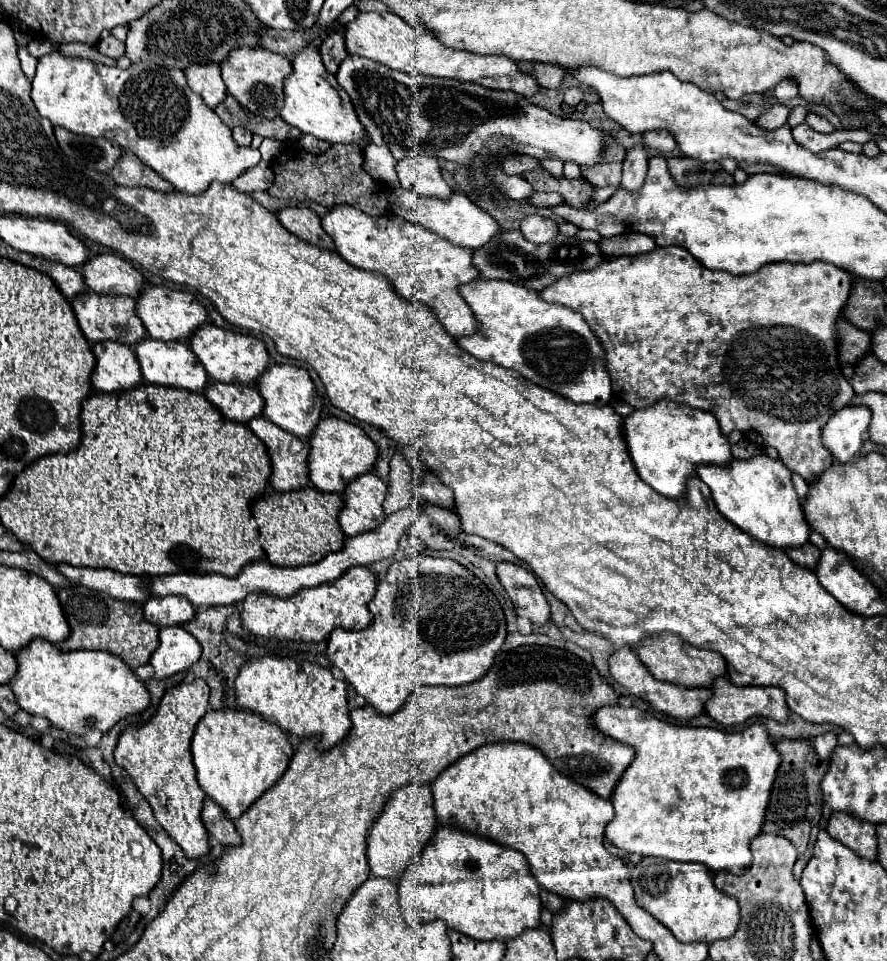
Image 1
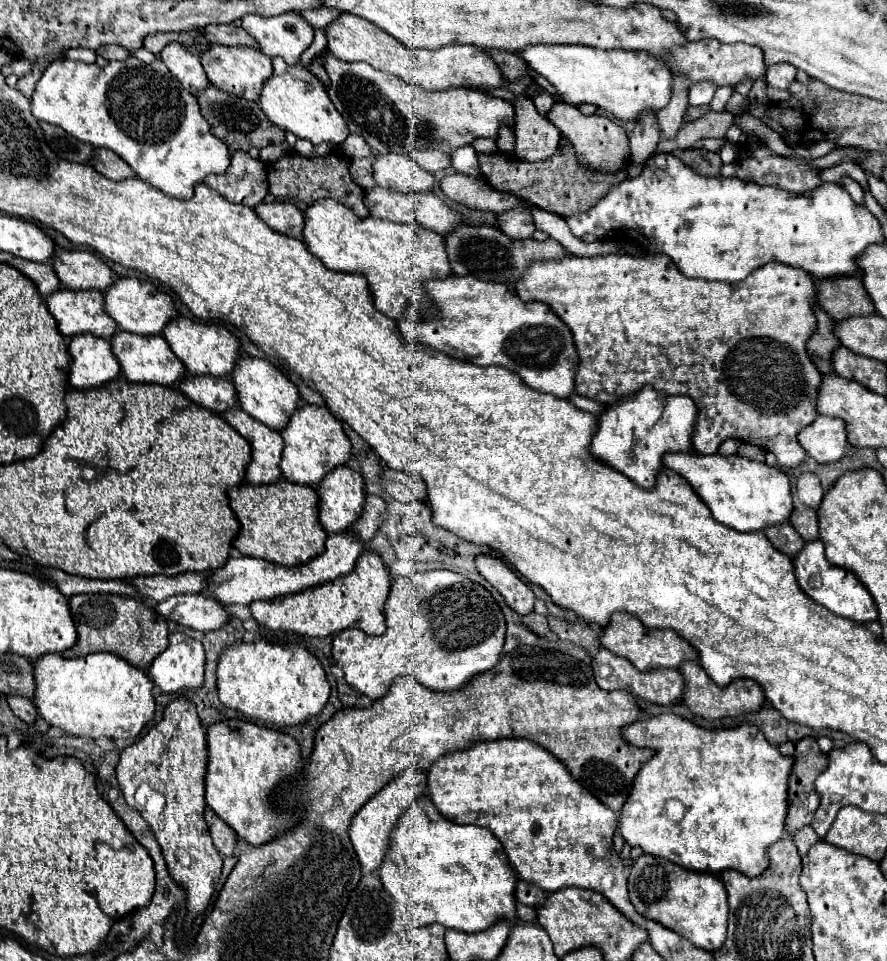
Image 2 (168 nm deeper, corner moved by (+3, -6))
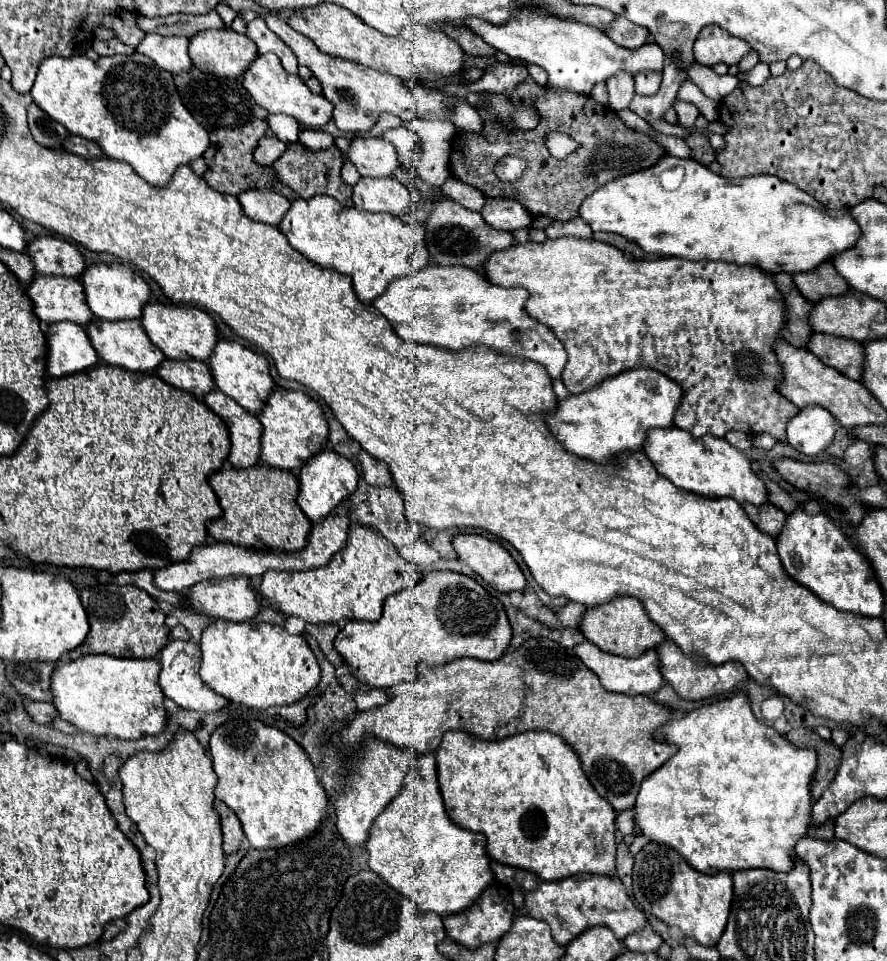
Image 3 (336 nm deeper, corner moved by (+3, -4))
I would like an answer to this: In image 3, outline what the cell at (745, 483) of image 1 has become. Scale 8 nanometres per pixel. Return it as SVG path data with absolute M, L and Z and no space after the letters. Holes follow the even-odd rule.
M676 426L670 428L652 428L644 440L642 452L648 456L652 466L660 470L660 476L668 478L674 486L706 496L706 498L734 498L736 502L744 504L764 504L768 500L766 486L762 480L752 472L750 460L744 452L728 444L724 438L716 438L712 434L704 438L694 438Z

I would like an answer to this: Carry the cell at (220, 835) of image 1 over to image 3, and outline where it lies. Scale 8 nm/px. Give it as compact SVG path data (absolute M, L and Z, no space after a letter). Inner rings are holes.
M216 800L214 802L216 810L220 812L220 818L222 818L222 838L224 838L224 852L226 854L236 854L240 850L240 844L242 844L242 838L244 838L244 832L242 832L242 826L236 818L236 814L232 814L232 810Z

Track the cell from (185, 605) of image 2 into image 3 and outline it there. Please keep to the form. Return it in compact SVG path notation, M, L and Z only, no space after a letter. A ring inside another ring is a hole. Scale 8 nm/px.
M248 576L210 578L192 586L186 596L190 600L188 608L200 610L210 618L242 622L252 620L262 608L262 598L258 590L250 586Z

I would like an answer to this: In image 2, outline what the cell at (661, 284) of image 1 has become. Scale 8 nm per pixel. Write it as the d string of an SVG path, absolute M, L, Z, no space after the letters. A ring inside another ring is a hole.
M608 254L608 256L594 256L594 258L578 258L570 256L564 260L550 260L550 262L536 262L516 284L516 294L522 300L540 300L546 302L562 320L564 324L572 330L574 342L580 354L580 368L576 372L576 392L580 396L586 396L590 400L598 400L604 404L616 404L618 400L624 398L634 398L642 386L652 384L656 392L662 394L686 394L690 396L696 406L698 406L698 417L694 426L694 436L692 436L692 446L700 454L714 454L718 446L726 438L738 438L748 444L756 444L764 448L766 452L774 452L778 466L782 470L792 470L798 468L804 460L804 448L798 442L798 432L812 424L816 420L816 402L818 402L818 392L822 386L822 372L816 368L812 362L806 342L812 338L816 332L816 314L814 314L814 302L816 302L816 282L814 278L800 270L800 268L788 268L784 264L766 264L752 272L748 280L740 280L740 284L708 284L708 280L688 280L686 276L680 274L676 264L668 256L662 254L646 254L646 256L628 256L628 254Z

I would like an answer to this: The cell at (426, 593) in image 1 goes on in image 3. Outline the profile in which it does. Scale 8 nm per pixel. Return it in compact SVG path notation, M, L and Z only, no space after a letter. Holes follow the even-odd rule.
M428 572L416 586L410 586L402 592L396 592L386 598L384 614L376 622L358 622L350 620L336 636L334 648L344 656L346 664L352 668L352 674L374 688L390 688L406 680L412 666L426 662L428 666L446 664L456 658L478 658L478 660L496 660L500 658L512 640L512 628L506 618L502 602L482 588L474 578L462 576L456 572Z

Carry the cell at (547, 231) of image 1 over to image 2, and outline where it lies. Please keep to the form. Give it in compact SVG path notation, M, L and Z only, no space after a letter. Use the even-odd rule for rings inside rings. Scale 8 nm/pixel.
M516 208L516 210L500 214L498 226L506 236L510 236L514 240L528 240L528 238L532 238L532 234L536 230L532 214L524 208Z

